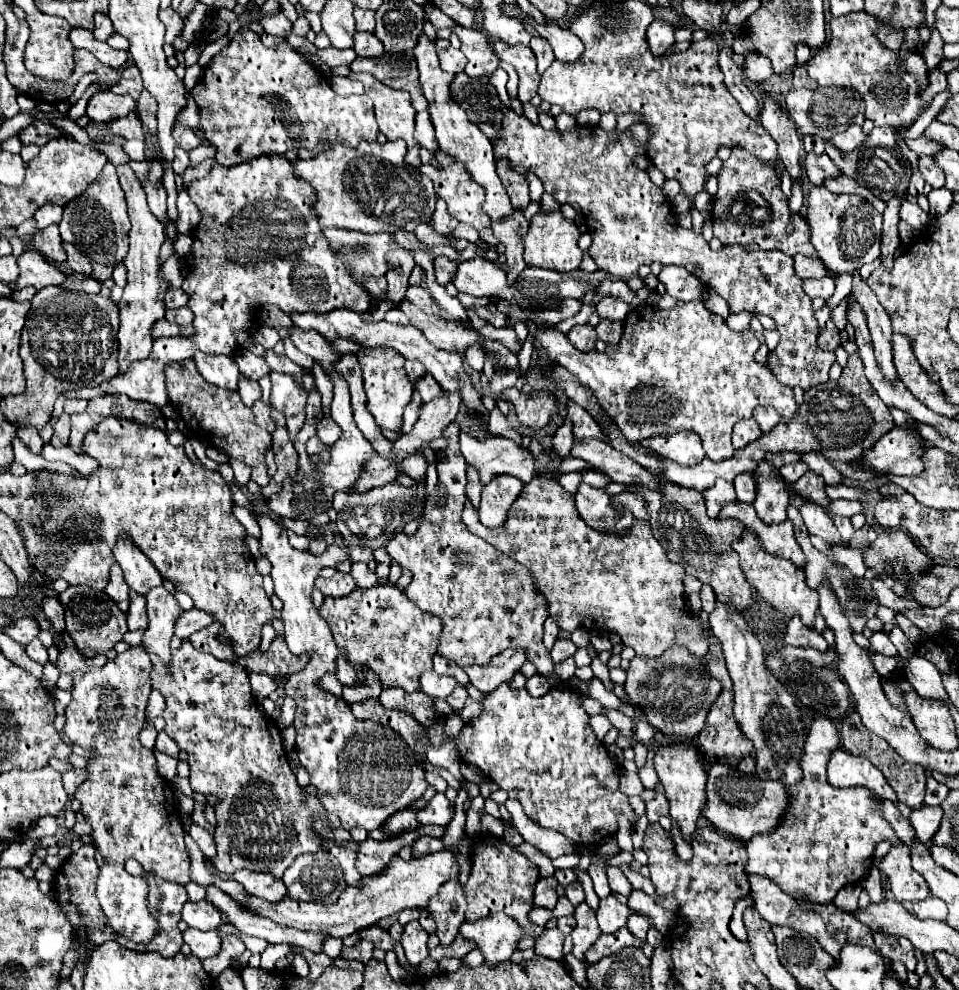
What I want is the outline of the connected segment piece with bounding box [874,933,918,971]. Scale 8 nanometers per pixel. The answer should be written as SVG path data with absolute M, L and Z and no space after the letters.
M874 933L876 947L882 951L884 957L890 957L894 961L902 961L908 971L916 969L916 955L914 955L914 945L904 939L904 937L894 937L894 935L884 935L884 933Z

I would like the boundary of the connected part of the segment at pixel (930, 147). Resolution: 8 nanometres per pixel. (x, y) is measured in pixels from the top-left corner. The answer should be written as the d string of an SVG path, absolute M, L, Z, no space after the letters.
M926 137L906 139L906 143L908 143L908 147L915 151L918 155L928 155L933 157L941 149L939 143L936 143L936 141L930 141L930 139L926 139Z

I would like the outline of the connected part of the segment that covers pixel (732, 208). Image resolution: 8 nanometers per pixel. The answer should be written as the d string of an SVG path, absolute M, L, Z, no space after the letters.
M734 147L730 159L718 171L718 193L714 195L712 223L714 235L724 245L742 245L748 249L778 249L790 257L802 253L814 255L810 243L810 227L802 215L794 215L788 207L788 199L780 189L780 179L772 165L758 161L758 157L746 153L746 149Z

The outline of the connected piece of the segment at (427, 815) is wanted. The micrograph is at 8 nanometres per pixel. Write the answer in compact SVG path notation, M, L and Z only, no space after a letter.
M436 793L426 809L422 809L416 817L420 825L446 825L454 815L454 803L446 799L444 793Z

